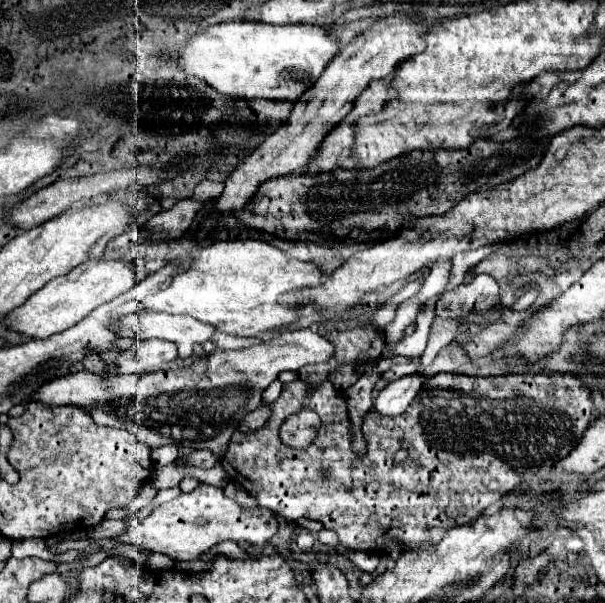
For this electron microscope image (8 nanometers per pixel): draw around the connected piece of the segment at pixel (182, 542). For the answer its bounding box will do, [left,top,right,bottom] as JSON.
[118,482,278,562]

